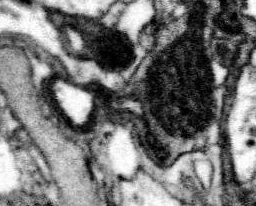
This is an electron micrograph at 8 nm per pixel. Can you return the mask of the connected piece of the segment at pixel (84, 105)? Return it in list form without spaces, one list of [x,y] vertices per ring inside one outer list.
[[[62,77],[54,79],[50,93],[52,93],[52,99],[54,99],[58,111],[74,127],[86,127],[90,123],[96,101],[100,97],[98,91],[94,91],[90,87],[78,87]]]

